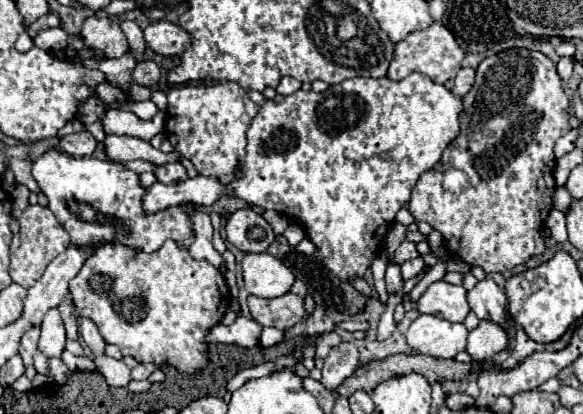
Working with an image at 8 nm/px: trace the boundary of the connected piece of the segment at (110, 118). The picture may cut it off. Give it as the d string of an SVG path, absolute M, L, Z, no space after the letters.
M113 110L107 112L102 121L105 134L135 136L151 140L155 134L165 130L165 114L159 112L153 120L142 120L132 112Z

